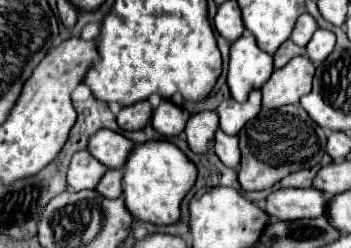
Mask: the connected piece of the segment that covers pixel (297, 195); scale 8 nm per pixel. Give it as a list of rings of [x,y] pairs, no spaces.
[[[308,188],[278,189],[268,195],[264,211],[270,219],[314,219],[324,215],[326,197],[321,191]]]

